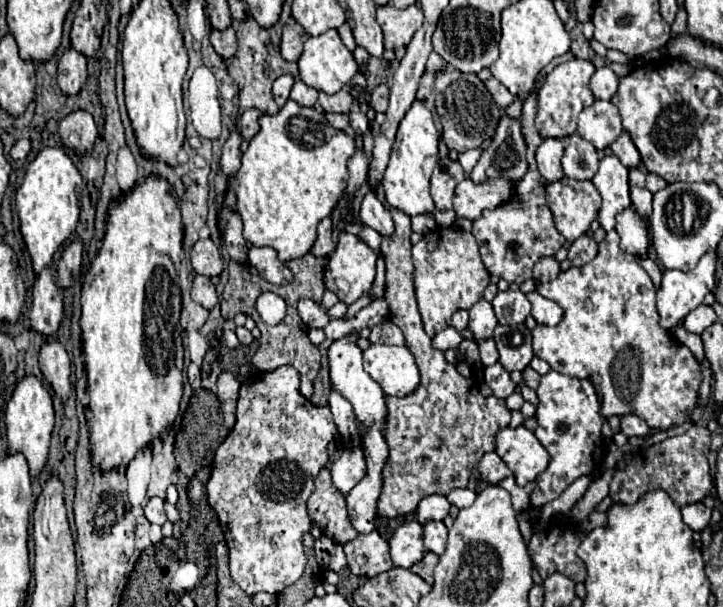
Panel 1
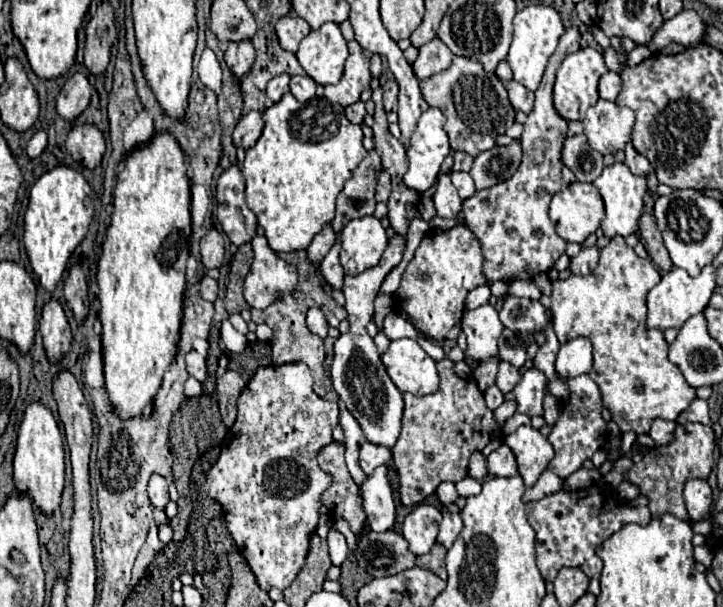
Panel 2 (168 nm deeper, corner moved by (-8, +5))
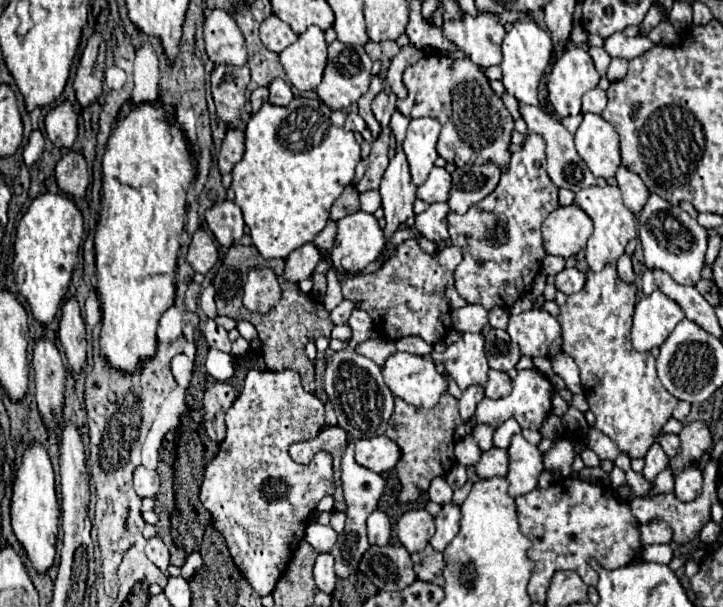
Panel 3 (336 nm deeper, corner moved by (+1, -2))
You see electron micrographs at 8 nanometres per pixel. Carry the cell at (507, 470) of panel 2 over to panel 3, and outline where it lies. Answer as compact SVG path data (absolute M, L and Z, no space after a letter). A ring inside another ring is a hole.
M491 448L481 454L481 460L475 464L475 472L479 478L493 478L493 476L505 476L507 474L507 450L503 448Z

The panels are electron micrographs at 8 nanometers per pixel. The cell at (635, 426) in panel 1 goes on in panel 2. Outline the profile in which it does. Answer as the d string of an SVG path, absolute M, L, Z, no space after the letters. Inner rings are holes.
M654 419L652 425L650 425L650 431L648 435L656 441L656 445L666 445L672 441L672 435L674 435L674 427L676 423L672 421L664 421L664 419Z

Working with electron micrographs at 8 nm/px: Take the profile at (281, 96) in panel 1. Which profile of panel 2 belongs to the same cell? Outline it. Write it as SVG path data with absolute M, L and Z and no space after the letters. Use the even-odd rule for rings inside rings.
M286 73L274 77L274 79L268 83L268 89L266 89L266 91L268 91L268 97L270 97L272 101L280 101L282 95L290 91L290 89L288 89L288 83L290 83L290 77L288 77Z

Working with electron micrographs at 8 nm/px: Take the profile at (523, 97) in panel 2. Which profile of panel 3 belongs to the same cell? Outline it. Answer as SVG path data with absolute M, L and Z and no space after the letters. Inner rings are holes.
M521 104L521 116L527 122L527 126L529 126L531 132L537 132L539 136L543 136L543 140L547 144L547 172L549 172L549 178L553 180L553 184L557 188L567 188L567 190L571 190L571 192L577 194L579 190L591 188L591 186L597 184L597 178L591 174L591 170L587 168L587 164L581 160L581 156L575 150L573 134L567 132L565 126L557 118L545 114L541 108L525 106L525 104Z

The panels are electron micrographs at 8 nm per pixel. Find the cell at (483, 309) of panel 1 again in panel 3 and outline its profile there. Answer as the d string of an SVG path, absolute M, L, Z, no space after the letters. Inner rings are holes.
M461 334L461 338L447 346L447 350L441 354L441 362L445 364L447 374L457 382L461 390L479 384L487 384L487 372L489 364L485 358L485 340L483 334Z

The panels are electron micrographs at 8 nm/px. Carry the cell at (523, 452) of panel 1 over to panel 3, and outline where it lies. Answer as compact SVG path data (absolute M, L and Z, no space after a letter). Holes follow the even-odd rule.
M521 434L513 436L509 446L509 496L517 498L537 488L543 466L543 454L537 446L529 444Z

